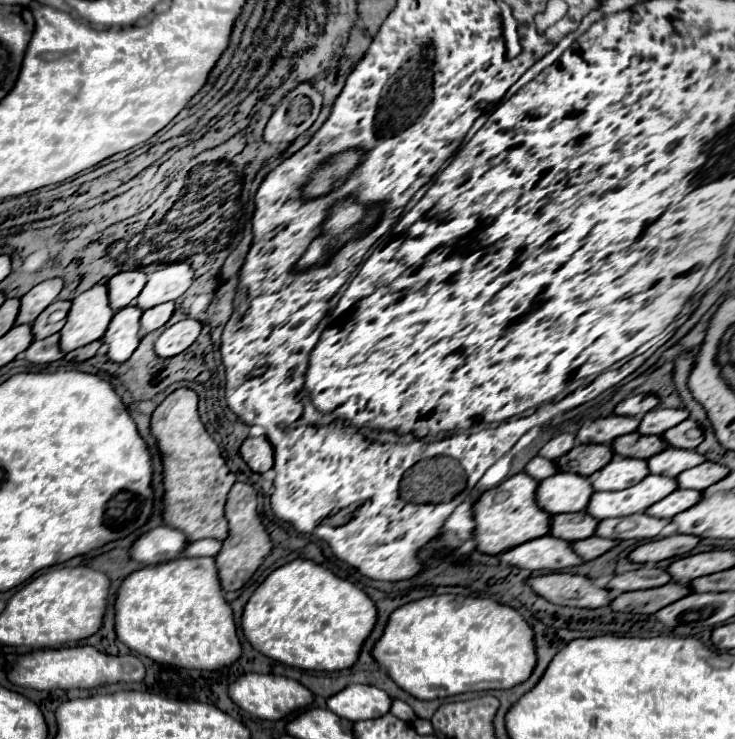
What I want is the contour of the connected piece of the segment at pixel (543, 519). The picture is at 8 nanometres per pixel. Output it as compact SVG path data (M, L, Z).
M518 473L510 479L506 479L502 485L486 491L478 503L474 505L474 539L476 549L486 555L500 555L508 551L510 547L516 547L524 541L542 537L550 533L550 513L542 511L536 503L536 489L538 481L528 477L526 473Z

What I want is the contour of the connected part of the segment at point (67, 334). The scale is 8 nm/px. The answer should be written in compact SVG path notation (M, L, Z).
M94 285L72 301L66 325L60 329L60 349L70 353L92 341L102 339L114 311L108 305L108 287Z

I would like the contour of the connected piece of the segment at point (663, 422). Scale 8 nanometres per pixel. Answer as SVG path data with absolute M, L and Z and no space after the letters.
M656 407L656 409L648 411L642 417L638 433L642 433L642 435L662 435L670 427L682 423L684 419L688 419L686 409L662 409L662 407Z

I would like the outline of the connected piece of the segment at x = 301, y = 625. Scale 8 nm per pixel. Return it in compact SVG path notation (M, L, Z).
M296 559L276 569L272 575L268 575L266 581L254 591L254 595L246 603L242 615L244 635L254 649L290 667L326 673L350 669L358 661L360 649L368 639L368 635L372 633L374 625L376 625L376 607L372 599L350 581L336 577L326 567L316 565L308 559Z

